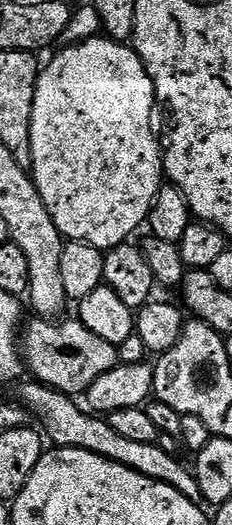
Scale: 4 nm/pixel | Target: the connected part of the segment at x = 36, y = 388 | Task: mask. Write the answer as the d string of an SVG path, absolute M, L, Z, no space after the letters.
M29 379L29 382L21 389L20 400L24 408L28 409L34 418L41 420L40 428L53 440L52 444L66 449L86 449L95 455L105 457L109 461L119 463L123 467L131 467L159 483L167 483L175 487L187 499L201 501L199 483L193 478L192 472L185 469L165 449L160 449L157 443L135 443L132 439L123 439L123 435L116 433L109 425L104 416L94 415L92 412L80 409L74 398L67 393L60 393L51 387L42 385L36 379Z

